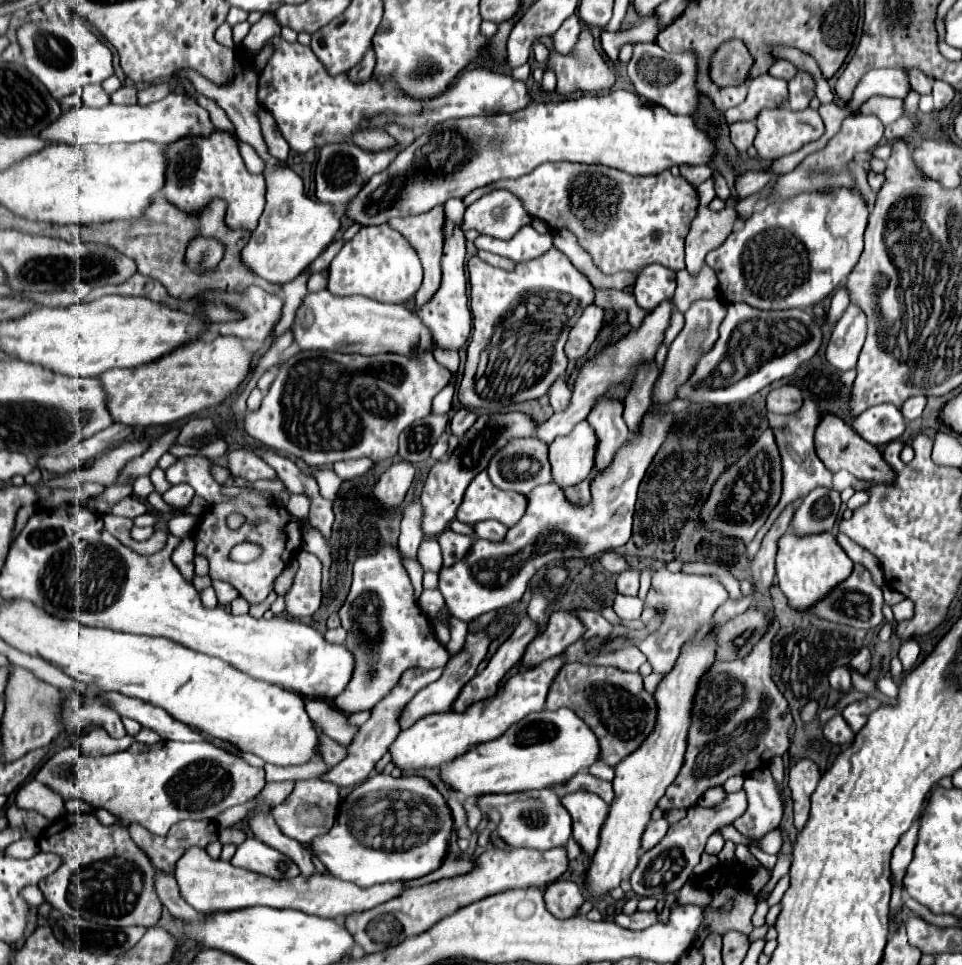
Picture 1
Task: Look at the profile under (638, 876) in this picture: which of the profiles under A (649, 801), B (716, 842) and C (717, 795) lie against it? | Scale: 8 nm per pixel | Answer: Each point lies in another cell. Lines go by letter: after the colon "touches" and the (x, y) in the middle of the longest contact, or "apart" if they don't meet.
A: touches (635, 866)
B: touches (707, 839)
C: touches (714, 804)

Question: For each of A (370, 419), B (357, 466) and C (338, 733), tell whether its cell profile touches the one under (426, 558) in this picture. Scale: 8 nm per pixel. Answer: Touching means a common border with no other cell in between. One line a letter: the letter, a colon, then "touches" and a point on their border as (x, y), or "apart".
A: apart
B: apart
C: apart

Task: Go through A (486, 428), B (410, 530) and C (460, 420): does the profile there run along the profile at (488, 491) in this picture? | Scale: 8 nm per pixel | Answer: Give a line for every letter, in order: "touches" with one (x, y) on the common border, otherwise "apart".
A: touches (465, 491)
B: apart
C: apart

